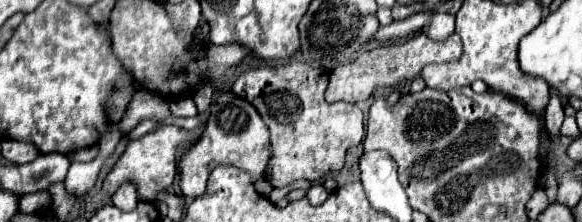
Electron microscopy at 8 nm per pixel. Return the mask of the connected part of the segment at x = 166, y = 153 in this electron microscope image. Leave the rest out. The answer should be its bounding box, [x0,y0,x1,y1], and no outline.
[103,126,189,202]

